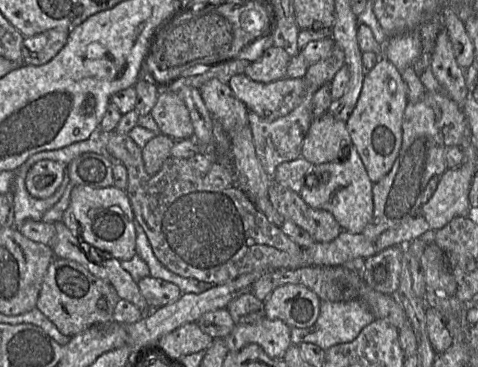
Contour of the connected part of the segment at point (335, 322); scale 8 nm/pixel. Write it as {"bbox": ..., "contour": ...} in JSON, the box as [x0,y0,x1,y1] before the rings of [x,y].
{"bbox":[291,300,374,351],"contour":[[[361,300],[321,301],[319,316],[312,326],[291,327],[291,342],[313,343],[326,351],[333,345],[353,341],[374,319]]]}

